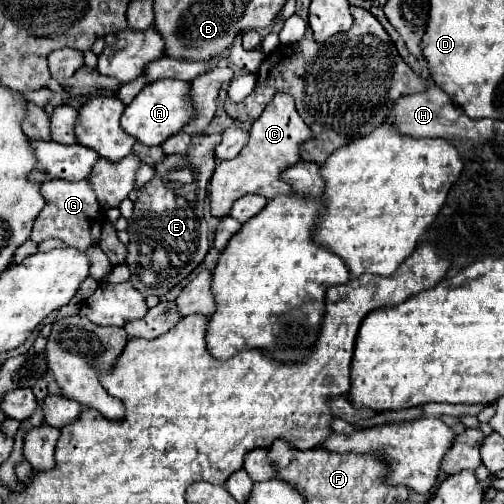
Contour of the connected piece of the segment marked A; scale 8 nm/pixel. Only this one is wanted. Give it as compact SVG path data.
M161 79L145 85L141 93L133 99L133 103L125 107L121 117L121 129L143 145L161 145L167 137L179 133L183 125L193 117L189 87L189 83L177 79Z

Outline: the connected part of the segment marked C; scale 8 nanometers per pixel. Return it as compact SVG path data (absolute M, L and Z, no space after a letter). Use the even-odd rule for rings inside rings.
M277 93L273 97L273 103L265 107L265 111L257 121L253 121L249 131L249 141L241 149L241 153L231 161L219 161L219 165L215 167L215 173L209 183L211 215L227 217L233 201L249 193L257 193L267 199L291 193L291 187L285 181L281 181L281 173L289 165L295 165L299 161L299 145L311 135L313 133L295 111L293 97L289 97L287 93Z

